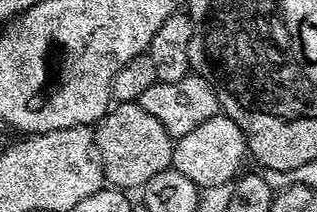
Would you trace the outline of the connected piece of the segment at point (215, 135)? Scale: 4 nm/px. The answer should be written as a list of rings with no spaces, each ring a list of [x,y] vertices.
[[[220,112],[205,120],[205,124],[197,124],[193,132],[185,132],[185,136],[174,139],[171,166],[181,172],[181,176],[189,176],[195,186],[202,188],[231,182],[244,169],[243,161],[248,161],[248,158],[247,137],[232,118]]]

